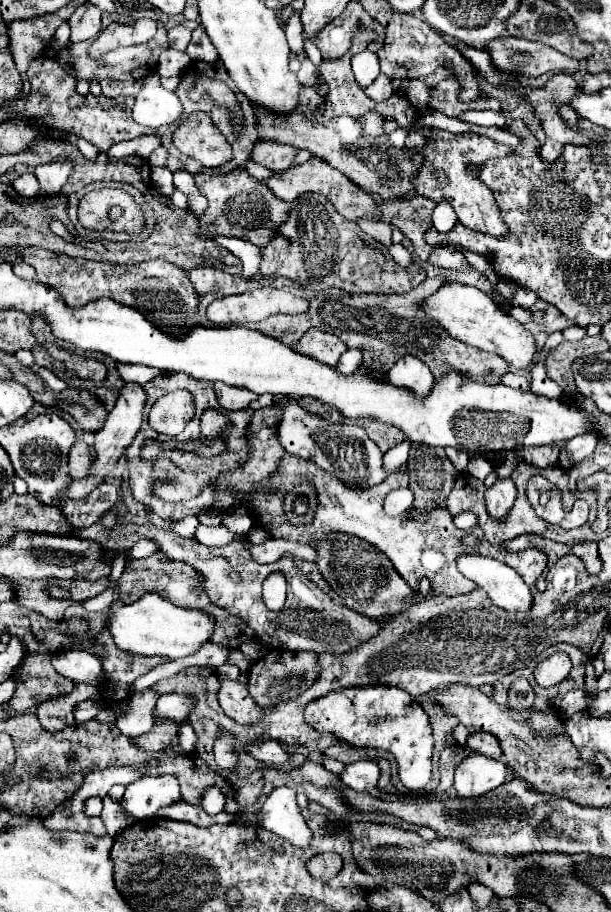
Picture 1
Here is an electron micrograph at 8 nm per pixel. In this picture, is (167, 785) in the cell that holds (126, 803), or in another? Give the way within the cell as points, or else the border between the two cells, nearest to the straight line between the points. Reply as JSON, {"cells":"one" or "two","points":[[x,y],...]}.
{"cells":"one","points":[[158,790]]}

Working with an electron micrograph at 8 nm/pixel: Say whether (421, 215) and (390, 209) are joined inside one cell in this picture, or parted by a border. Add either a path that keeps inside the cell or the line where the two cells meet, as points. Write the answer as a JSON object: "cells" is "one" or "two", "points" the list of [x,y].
{"cells":"one","points":[[414,216],[402,206]]}

